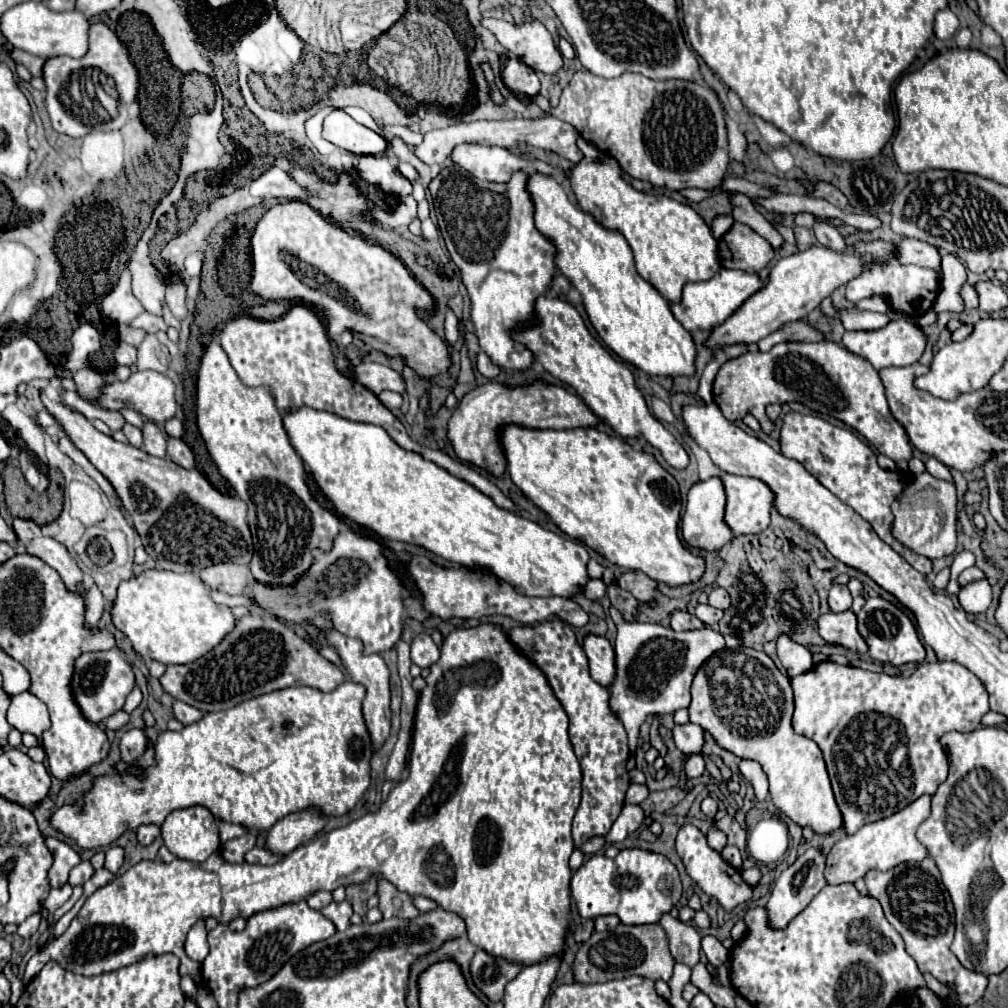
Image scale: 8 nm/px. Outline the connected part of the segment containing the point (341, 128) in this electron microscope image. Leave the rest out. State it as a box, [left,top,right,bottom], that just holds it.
[324,110,386,154]

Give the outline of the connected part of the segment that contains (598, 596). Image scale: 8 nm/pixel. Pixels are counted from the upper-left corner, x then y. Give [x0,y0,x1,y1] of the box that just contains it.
[584,580,606,600]

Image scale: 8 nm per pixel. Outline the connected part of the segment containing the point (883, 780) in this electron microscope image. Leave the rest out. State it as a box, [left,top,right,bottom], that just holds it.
[790,660,990,834]

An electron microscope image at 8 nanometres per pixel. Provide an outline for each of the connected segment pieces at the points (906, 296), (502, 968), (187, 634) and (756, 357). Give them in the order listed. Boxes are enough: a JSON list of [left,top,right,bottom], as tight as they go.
[[846,262,938,318],[470,950,522,1002],[110,568,236,664],[714,340,912,472]]

